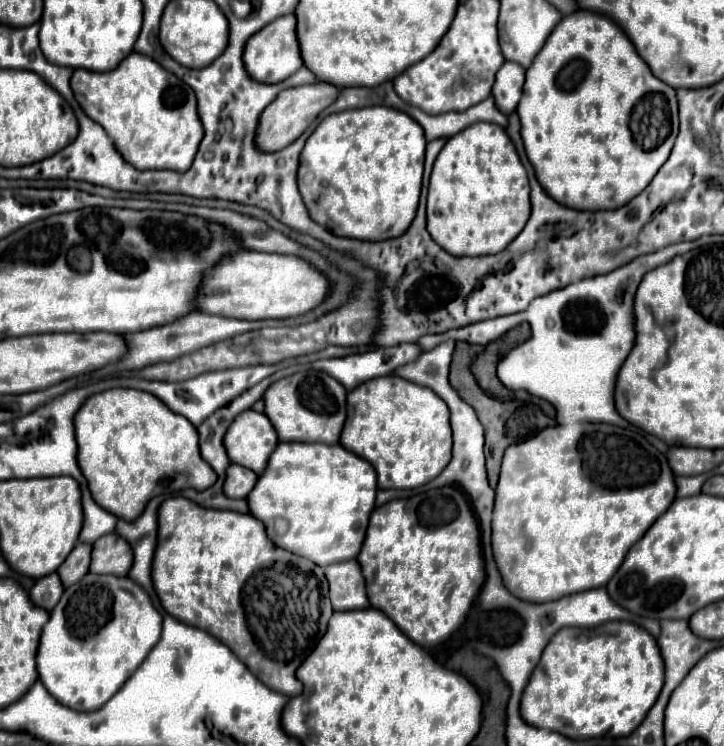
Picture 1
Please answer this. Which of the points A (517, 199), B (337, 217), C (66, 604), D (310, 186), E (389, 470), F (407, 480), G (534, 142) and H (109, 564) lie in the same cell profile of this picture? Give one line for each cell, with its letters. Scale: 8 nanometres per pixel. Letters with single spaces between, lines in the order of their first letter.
A
B D
C
E F
G
H

